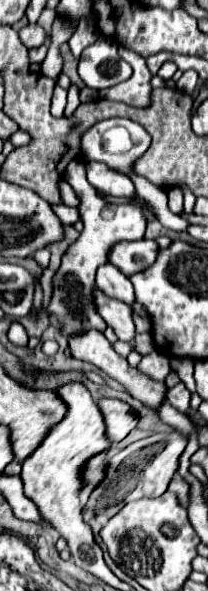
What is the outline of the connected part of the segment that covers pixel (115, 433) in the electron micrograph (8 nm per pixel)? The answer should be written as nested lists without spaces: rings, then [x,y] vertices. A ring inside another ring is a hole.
[[[100,399],[98,407],[106,421],[106,437],[112,443],[122,441],[138,423],[138,413],[120,399]]]

